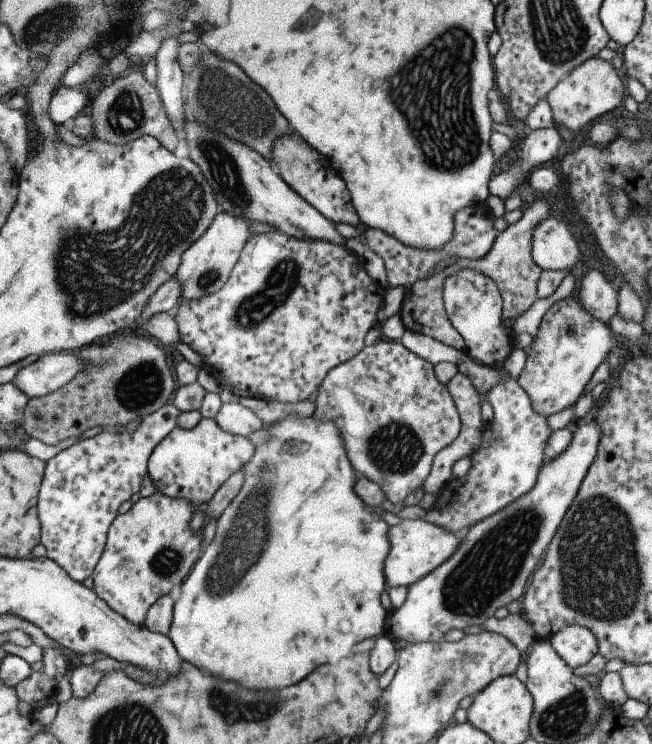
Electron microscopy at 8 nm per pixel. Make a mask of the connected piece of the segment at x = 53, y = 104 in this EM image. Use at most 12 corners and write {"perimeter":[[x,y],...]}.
{"perimeter":[[81,87],[53,91],[47,114],[55,125],[67,126],[87,112]]}

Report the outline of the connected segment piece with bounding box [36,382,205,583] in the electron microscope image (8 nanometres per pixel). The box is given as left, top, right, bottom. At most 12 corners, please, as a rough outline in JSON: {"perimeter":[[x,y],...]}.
{"perimeter":[[196,382],[46,460],[45,557],[82,583],[153,448],[199,410]]}

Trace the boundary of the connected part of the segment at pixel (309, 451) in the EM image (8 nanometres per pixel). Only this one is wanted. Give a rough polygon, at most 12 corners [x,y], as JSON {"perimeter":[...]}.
{"perimeter":[[285,416],[180,584],[183,662],[261,690],[384,636],[389,525]]}

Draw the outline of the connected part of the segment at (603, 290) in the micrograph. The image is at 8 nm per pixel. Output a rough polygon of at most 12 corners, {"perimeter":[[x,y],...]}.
{"perimeter":[[599,270],[580,278],[577,300],[605,323],[617,310],[617,290]]}

